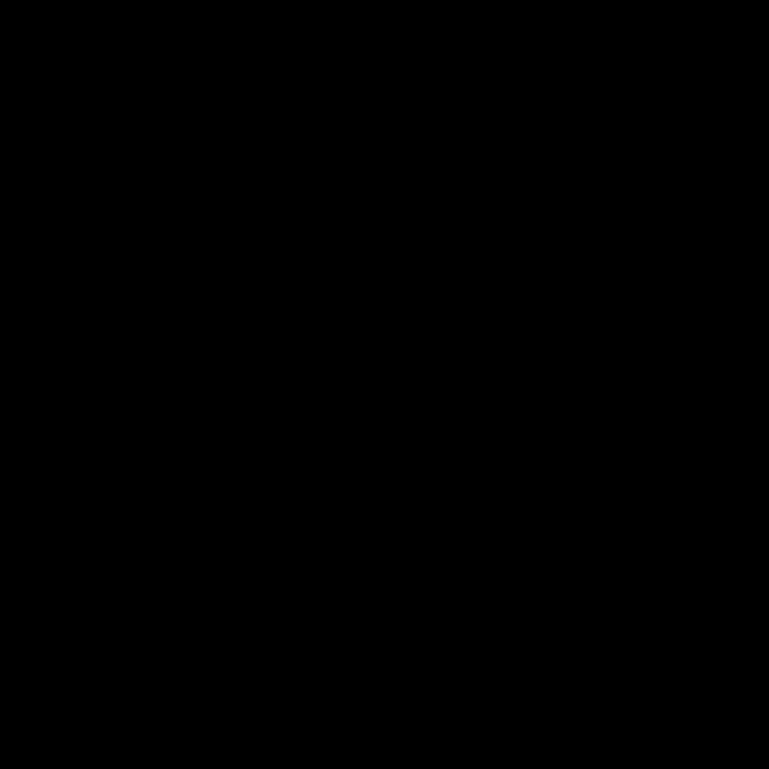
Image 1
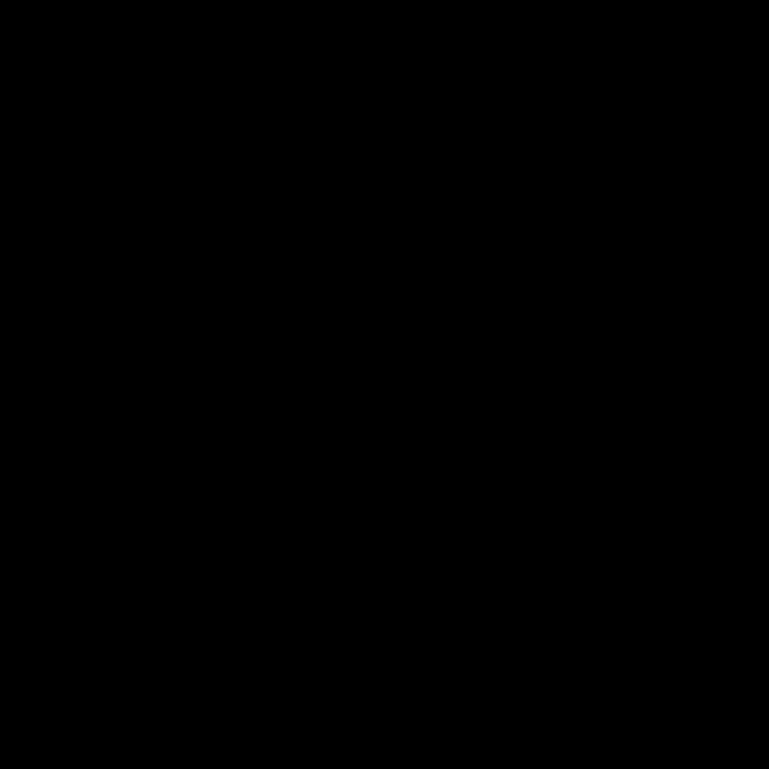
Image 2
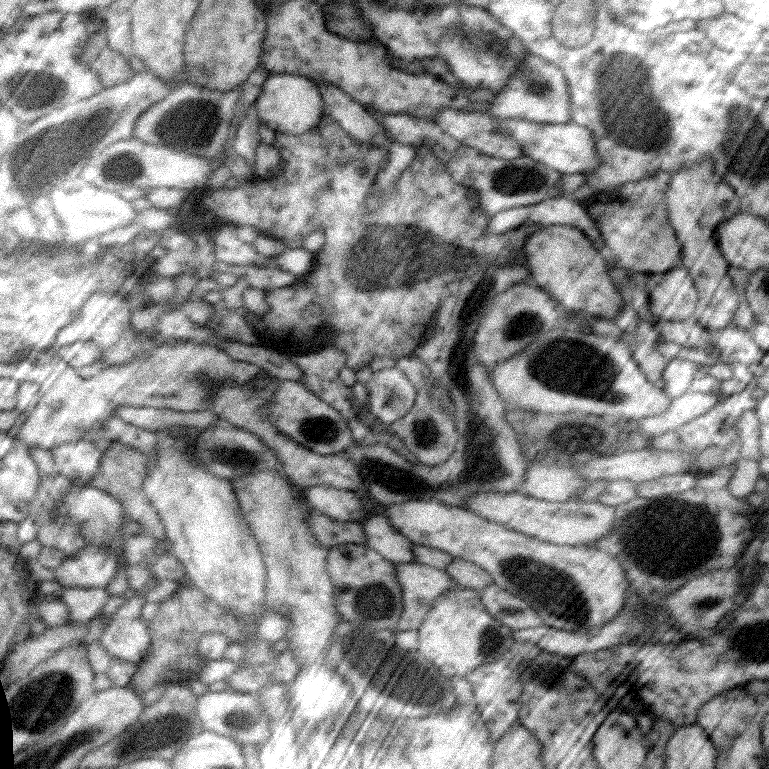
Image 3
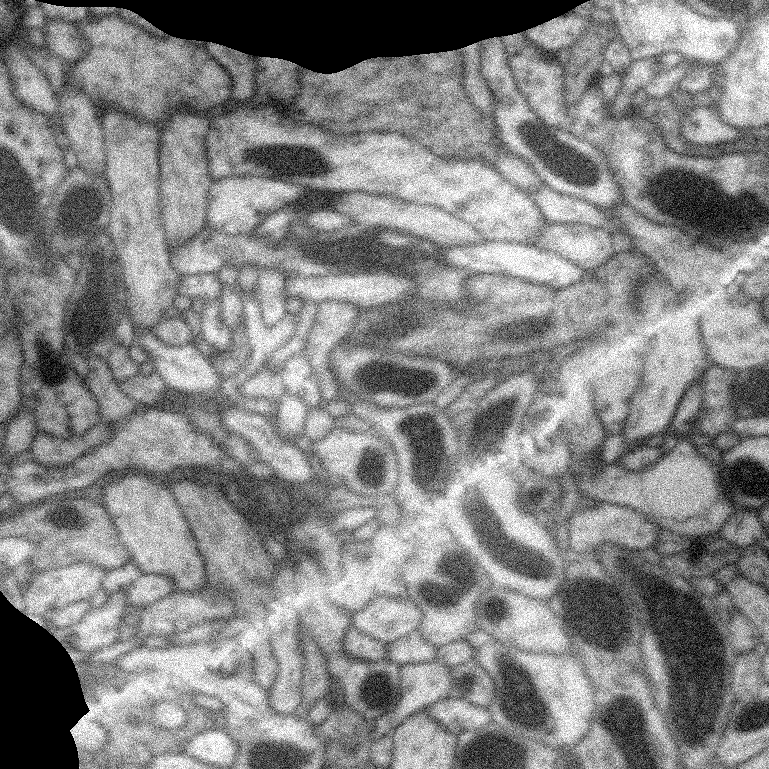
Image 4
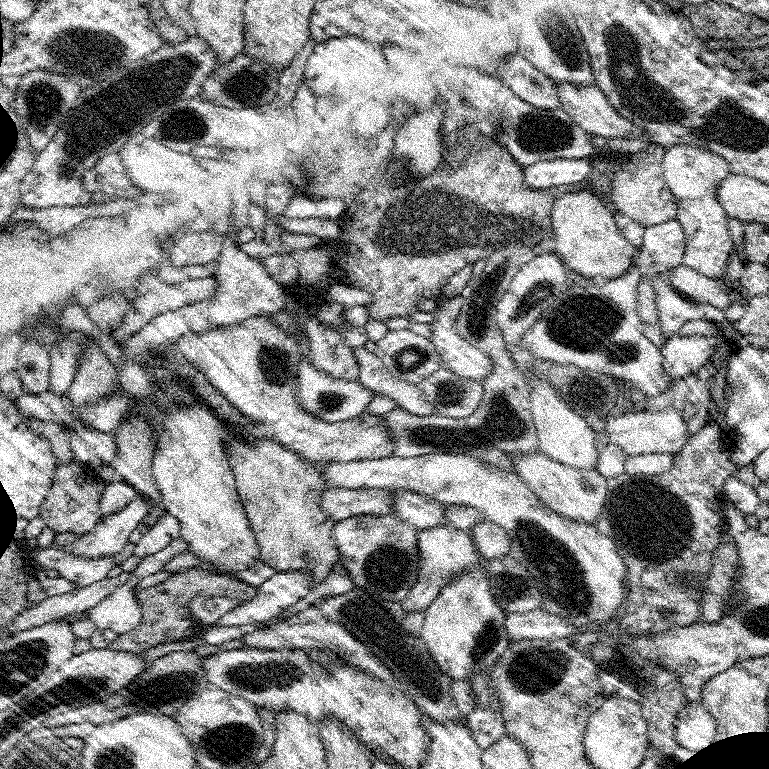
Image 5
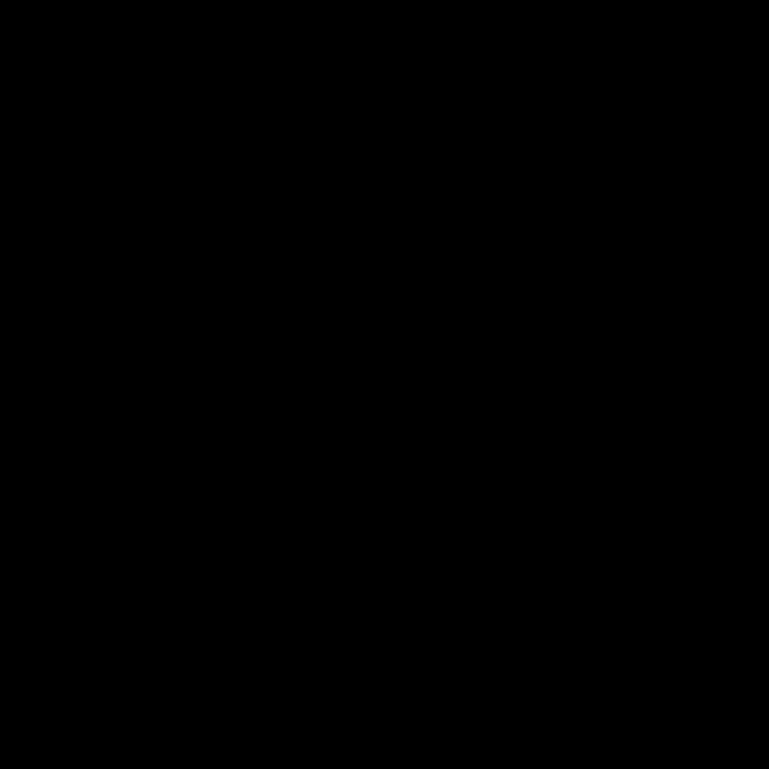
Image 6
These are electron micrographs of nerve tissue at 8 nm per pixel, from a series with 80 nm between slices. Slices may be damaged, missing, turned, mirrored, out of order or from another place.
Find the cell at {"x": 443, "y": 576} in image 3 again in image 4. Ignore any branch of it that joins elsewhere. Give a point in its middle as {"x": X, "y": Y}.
{"x": 424, "y": 685}

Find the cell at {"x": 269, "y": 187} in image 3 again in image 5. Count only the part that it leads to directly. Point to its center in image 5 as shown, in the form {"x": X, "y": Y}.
{"x": 402, "y": 246}

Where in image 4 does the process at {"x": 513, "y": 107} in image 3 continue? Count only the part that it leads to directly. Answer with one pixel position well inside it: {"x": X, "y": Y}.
{"x": 565, "y": 164}

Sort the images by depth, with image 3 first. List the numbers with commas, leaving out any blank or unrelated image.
3, 5, 4

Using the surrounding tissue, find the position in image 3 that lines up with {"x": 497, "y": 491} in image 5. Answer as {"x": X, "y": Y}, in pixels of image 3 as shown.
{"x": 477, "y": 538}

